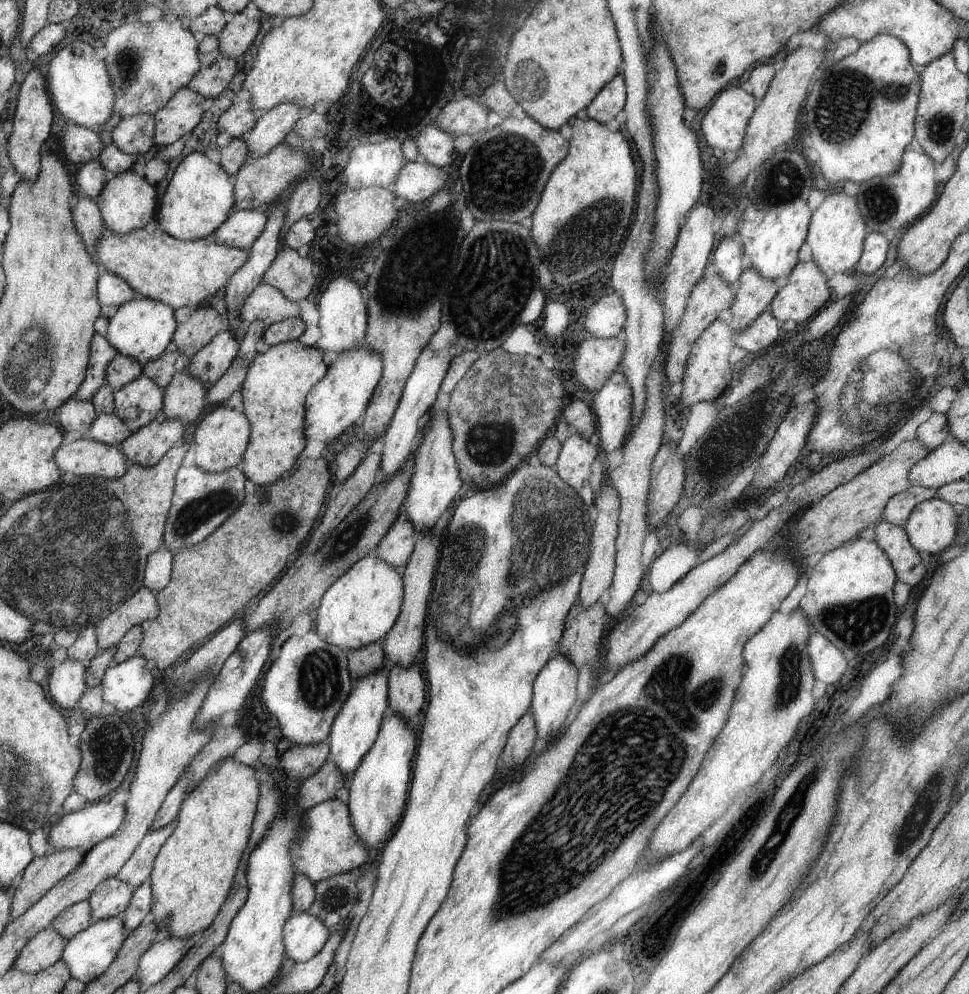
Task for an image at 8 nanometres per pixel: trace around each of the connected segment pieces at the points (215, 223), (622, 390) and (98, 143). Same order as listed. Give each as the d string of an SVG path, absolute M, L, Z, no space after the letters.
M193 152L184 158L174 172L164 194L157 218L159 228L183 241L212 238L212 234L234 213L234 181L219 164L202 153Z
M622 371L612 374L607 384L596 392L591 409L598 419L600 446L612 454L625 443L631 428L633 392Z
M71 121L63 126L59 141L68 162L80 162L82 165L98 159L104 148L99 133Z

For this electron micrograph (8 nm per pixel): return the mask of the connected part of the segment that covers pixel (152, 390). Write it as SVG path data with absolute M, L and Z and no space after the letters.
M146 375L123 386L113 394L116 415L128 430L135 433L143 426L150 425L163 410L165 392Z

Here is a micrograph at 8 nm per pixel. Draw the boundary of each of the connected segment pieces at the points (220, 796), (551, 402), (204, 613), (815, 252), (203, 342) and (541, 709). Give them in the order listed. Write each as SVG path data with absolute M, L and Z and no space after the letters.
M230 757L209 768L206 778L186 795L179 810L175 832L159 850L148 882L133 889L129 905L122 914L125 927L133 931L144 922L144 918L150 915L151 911L157 930L167 929L170 937L190 938L201 930L206 930L220 914L231 894L238 870L250 846L250 826L254 826L252 820L255 820L254 814L257 813L256 802L258 802L258 780L252 766Z
M502 348L480 357L451 394L452 402L447 413L454 434L454 453L459 463L460 478L465 483L471 482L478 490L500 485L520 465L526 464L528 456L556 424L564 404L564 386L560 388L556 372L544 368L532 354L510 354Z
M323 457L303 458L298 466L279 481L268 486L256 486L249 492L247 500L227 518L228 522L224 522L220 530L216 530L216 534L212 534L212 538L208 538L208 542L200 542L200 546L190 546L188 550L173 555L172 578L176 580L176 588L170 584L156 594L160 612L155 619L147 620L140 625L143 630L143 642L139 654L160 669L168 668L186 650L194 650L206 644L206 640L200 640L200 636L208 638L210 634L216 634L224 628L226 622L236 618L236 614L242 612L250 600L264 592L268 584L272 584L284 572L290 554L294 554L306 542L324 506L326 492L330 492L330 478L332 476Z
M835 188L828 192L827 197L816 208L808 229L807 243L812 248L813 261L830 278L836 273L852 272L854 264L863 256L862 242L865 242L864 238L867 238L868 233L859 202Z
M203 306L190 310L189 319L179 324L175 332L174 344L178 352L189 359L204 348L220 331L226 331L220 313L214 308Z
M557 654L547 662L534 682L532 714L535 717L537 736L540 740L546 740L546 744L547 738L550 738L564 724L570 708L576 702L576 678L578 678L578 672L576 672L574 663L564 655Z

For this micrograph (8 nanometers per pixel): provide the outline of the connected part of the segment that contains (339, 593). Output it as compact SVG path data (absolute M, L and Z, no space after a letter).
M370 552L352 565L324 594L317 610L316 632L344 650L376 643L395 626L402 614L404 582L402 570Z

